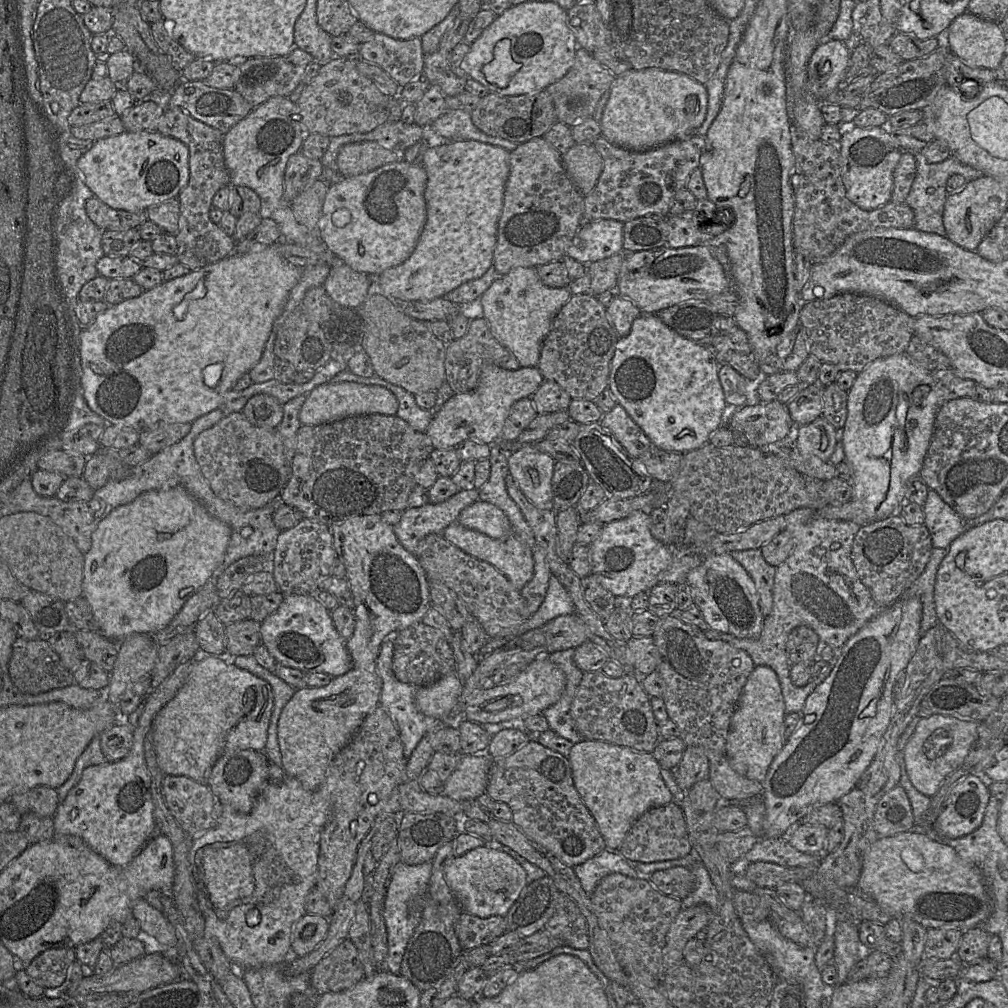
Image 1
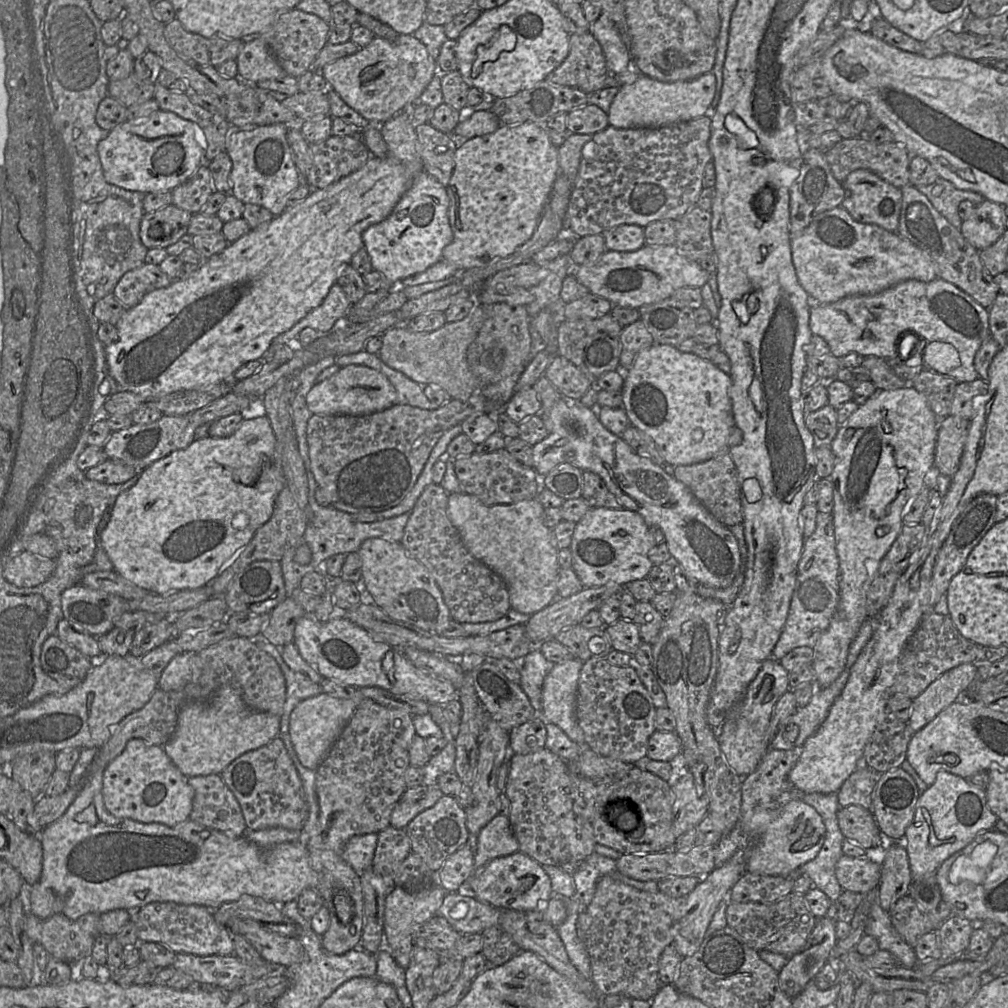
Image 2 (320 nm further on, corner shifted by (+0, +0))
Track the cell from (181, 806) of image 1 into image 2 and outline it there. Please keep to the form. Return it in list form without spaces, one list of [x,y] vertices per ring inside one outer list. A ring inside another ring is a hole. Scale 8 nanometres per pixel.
[[[220,774],[188,777],[188,783],[194,789],[190,820],[234,836],[244,834],[241,807]]]

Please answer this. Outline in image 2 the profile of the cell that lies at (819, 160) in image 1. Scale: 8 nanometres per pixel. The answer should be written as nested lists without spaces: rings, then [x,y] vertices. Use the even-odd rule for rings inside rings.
[[[909,184],[900,189],[902,207],[897,233],[929,256],[939,278],[954,284],[984,308],[989,309],[1000,289],[980,260],[979,251],[966,241],[961,232],[936,210],[915,186]]]

